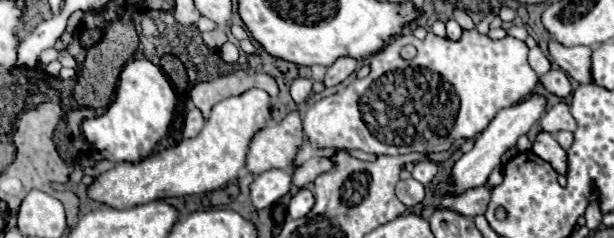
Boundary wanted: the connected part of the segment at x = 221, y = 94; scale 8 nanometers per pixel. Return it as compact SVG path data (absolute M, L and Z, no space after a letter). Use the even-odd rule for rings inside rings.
M230 73L230 75L218 77L218 79L212 79L212 81L206 81L206 83L196 83L190 89L190 99L202 111L202 115L208 117L210 109L218 101L232 97L232 95L240 95L246 89L252 89L252 87L260 87L260 89L268 91L272 99L278 97L276 79L270 77L268 73L254 73L254 75Z

